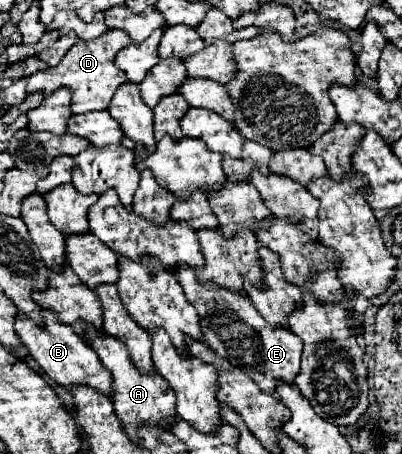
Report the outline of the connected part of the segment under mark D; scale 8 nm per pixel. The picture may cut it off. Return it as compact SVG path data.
M111 29L107 33L103 33L97 39L91 41L77 41L61 59L59 65L49 67L41 73L33 73L27 77L27 93L33 91L41 91L45 95L51 95L55 89L59 87L69 87L73 93L73 101L71 101L71 111L73 113L89 113L95 109L107 109L117 87L121 83L125 83L125 73L121 73L121 69L115 67L115 55L119 49L127 47L131 43L129 35L125 31L119 29Z

